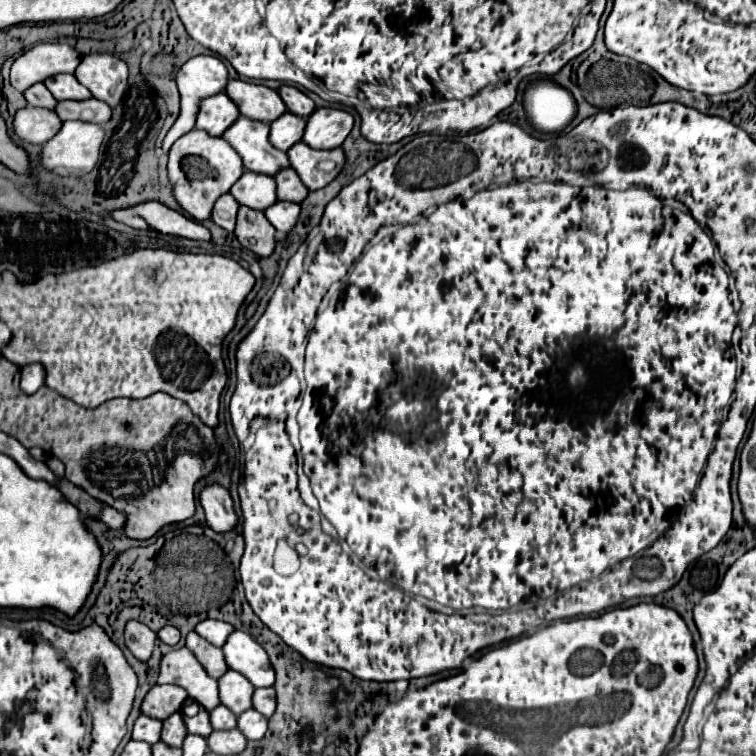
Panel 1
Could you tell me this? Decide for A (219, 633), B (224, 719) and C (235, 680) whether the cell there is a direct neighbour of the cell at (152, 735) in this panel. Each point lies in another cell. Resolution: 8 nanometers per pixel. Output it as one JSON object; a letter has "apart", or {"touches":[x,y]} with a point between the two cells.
{"A":"apart","B":"apart","C":"apart"}

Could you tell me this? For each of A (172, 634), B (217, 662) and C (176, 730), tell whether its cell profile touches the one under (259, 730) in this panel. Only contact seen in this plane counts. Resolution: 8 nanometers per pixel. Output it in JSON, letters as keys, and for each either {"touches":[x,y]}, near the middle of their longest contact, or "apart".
{"A":"apart","B":"apart","C":"apart"}

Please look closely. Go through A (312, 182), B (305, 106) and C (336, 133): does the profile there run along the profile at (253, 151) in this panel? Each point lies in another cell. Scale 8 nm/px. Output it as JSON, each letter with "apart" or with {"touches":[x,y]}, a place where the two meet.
{"A":{"touches":[288,158]},"B":"apart","C":"apart"}

